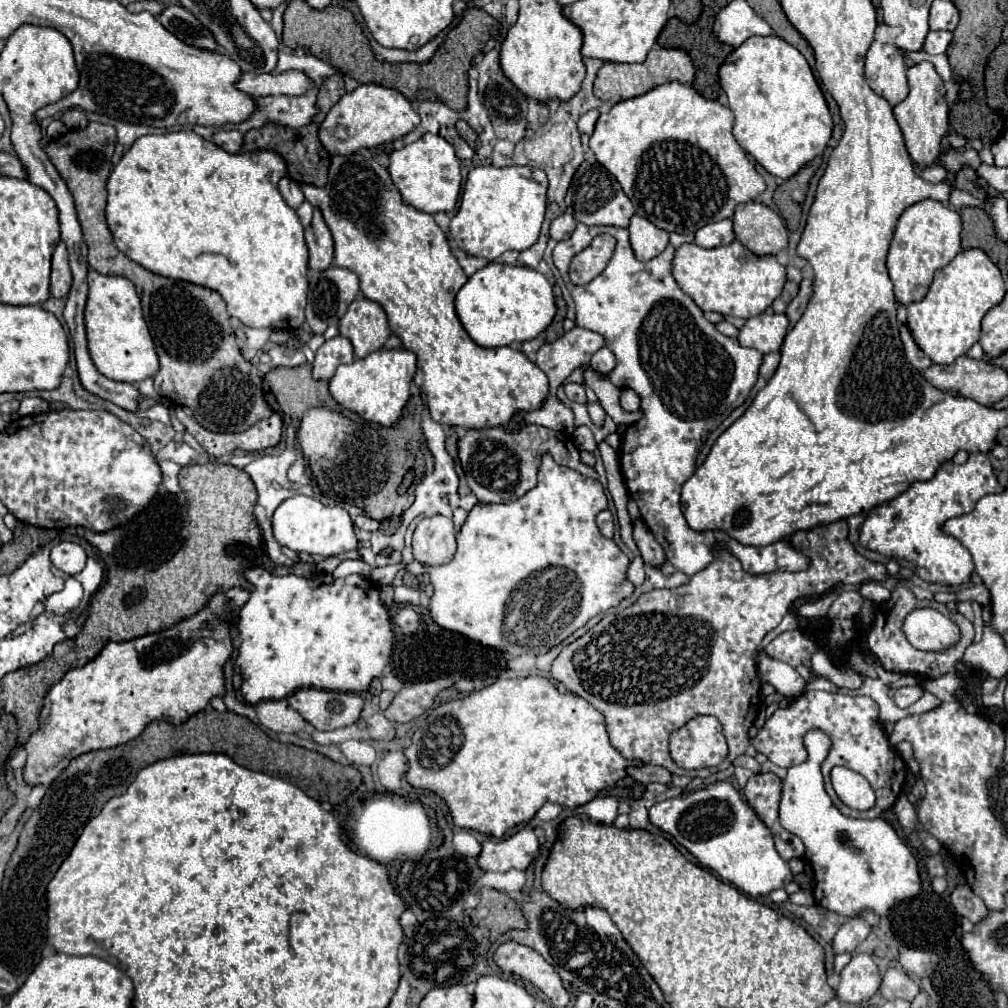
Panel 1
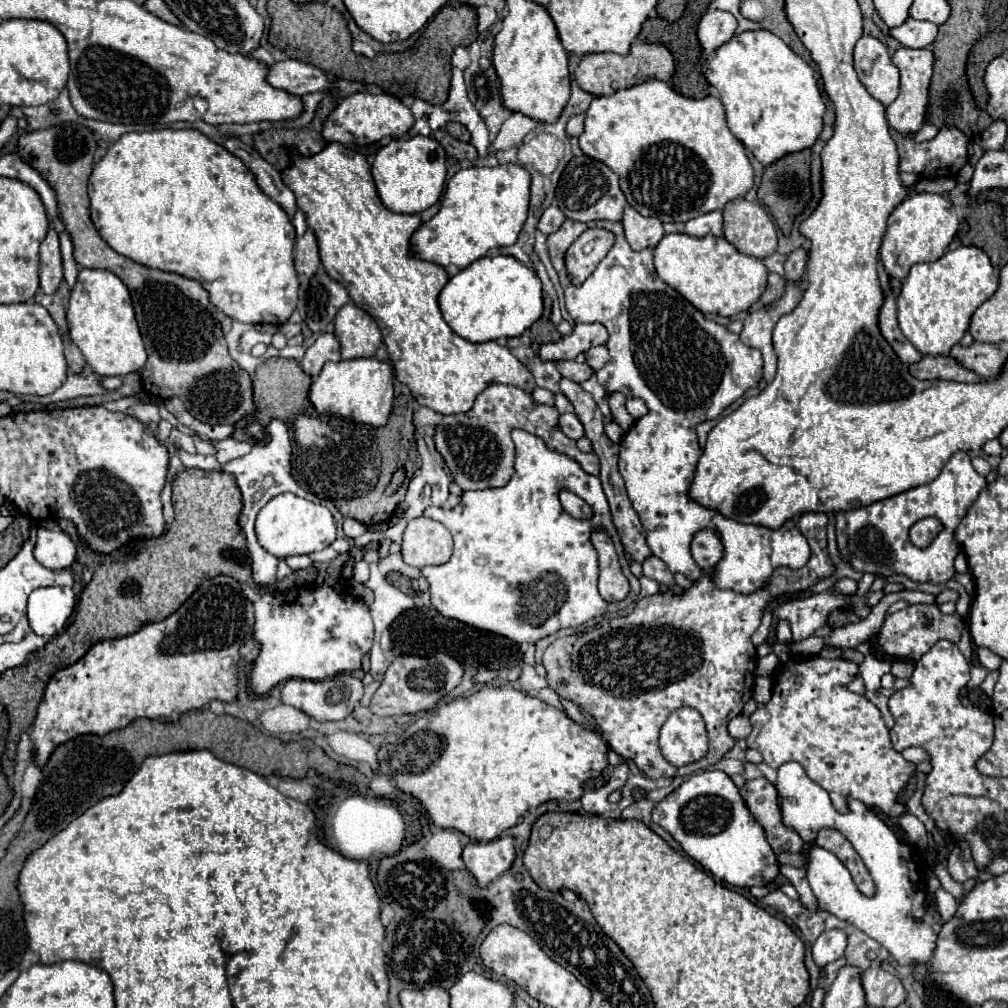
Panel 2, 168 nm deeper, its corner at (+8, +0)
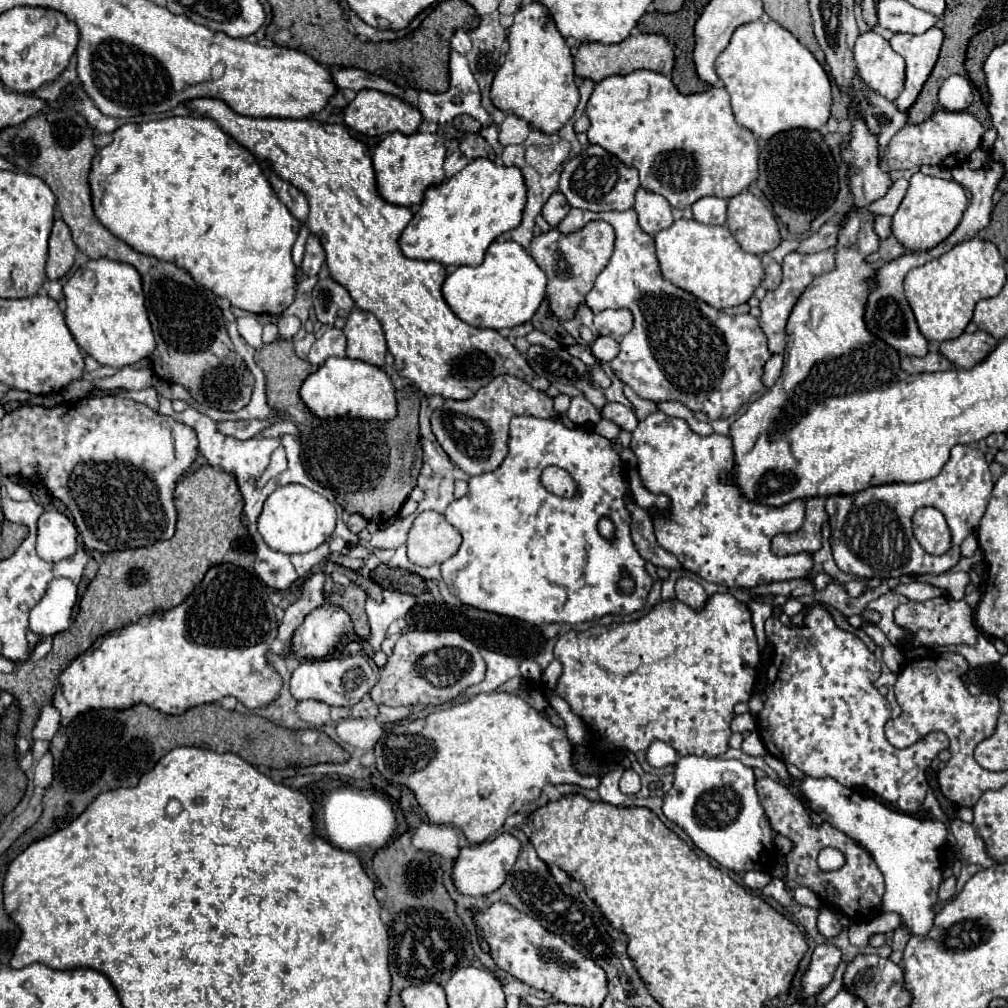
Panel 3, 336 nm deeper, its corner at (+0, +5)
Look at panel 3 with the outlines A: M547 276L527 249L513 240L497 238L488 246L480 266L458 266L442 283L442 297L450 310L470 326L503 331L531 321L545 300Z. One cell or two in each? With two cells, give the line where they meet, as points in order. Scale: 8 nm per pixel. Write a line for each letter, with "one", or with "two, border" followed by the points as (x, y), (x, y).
A: one

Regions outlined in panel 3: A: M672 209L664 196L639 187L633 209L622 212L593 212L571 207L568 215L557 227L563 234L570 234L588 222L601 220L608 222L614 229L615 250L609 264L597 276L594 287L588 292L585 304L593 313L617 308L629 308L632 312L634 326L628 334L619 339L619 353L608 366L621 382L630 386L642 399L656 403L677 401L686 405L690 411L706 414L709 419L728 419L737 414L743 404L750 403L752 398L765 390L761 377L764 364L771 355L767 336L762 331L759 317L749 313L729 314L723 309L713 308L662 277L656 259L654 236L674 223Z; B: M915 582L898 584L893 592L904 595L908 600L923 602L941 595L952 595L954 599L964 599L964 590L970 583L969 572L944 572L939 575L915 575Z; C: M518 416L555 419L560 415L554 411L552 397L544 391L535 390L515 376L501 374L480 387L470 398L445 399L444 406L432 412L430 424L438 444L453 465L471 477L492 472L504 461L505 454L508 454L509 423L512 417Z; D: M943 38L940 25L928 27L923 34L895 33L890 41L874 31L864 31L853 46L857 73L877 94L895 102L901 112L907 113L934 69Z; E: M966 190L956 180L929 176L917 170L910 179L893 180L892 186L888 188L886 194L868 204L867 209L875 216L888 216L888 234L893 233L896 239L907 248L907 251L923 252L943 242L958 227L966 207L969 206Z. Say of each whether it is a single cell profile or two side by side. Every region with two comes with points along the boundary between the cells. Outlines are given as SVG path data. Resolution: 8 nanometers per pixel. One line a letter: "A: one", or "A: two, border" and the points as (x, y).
A: two, border (633, 209), (639, 225), (653, 236)
B: two, border (916, 581), (919, 580), (941, 587), (947, 594)
C: one
D: two, border (890, 41), (889, 44), (904, 60), (903, 88), (895, 101)
E: two, border (909, 179), (905, 193), (891, 215), (891, 232)

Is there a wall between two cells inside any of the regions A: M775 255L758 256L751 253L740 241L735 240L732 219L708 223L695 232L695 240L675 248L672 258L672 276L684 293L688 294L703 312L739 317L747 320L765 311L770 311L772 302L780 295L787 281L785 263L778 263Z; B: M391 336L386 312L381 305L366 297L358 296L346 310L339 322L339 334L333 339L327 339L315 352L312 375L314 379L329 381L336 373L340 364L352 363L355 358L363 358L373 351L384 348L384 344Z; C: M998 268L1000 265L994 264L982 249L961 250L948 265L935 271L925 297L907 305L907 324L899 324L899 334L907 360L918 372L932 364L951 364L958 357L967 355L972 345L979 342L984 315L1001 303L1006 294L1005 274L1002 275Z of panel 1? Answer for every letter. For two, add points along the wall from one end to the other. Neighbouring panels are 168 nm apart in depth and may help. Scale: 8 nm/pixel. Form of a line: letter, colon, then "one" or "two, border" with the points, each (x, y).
A: two, border (734, 240), (712, 248), (706, 248), (693, 242)
B: two, border (338, 334), (341, 334), (349, 341), (355, 357)
C: two, border (907, 324), (906, 326), (913, 341), (933, 363)

